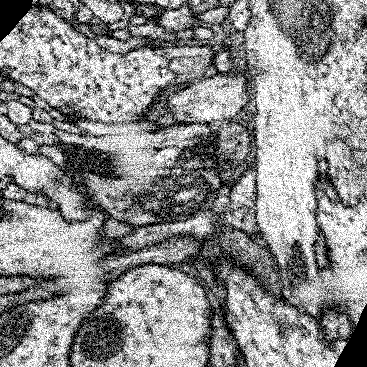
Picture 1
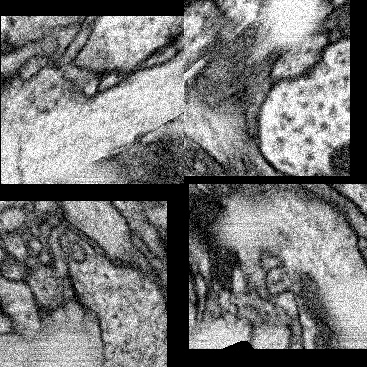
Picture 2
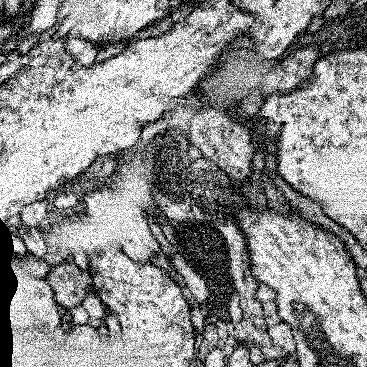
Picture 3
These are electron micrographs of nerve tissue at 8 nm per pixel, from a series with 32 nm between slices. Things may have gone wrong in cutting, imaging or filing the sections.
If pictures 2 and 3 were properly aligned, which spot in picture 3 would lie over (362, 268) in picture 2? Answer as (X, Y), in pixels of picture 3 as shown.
(359, 299)

